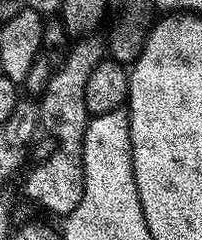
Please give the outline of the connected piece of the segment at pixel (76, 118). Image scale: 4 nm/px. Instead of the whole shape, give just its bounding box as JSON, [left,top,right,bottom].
[26,37,107,216]

